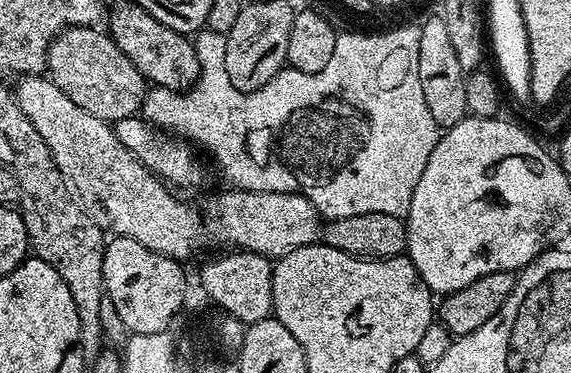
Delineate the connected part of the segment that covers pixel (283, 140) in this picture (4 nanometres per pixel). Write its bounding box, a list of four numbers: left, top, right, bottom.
[142,26,438,219]

